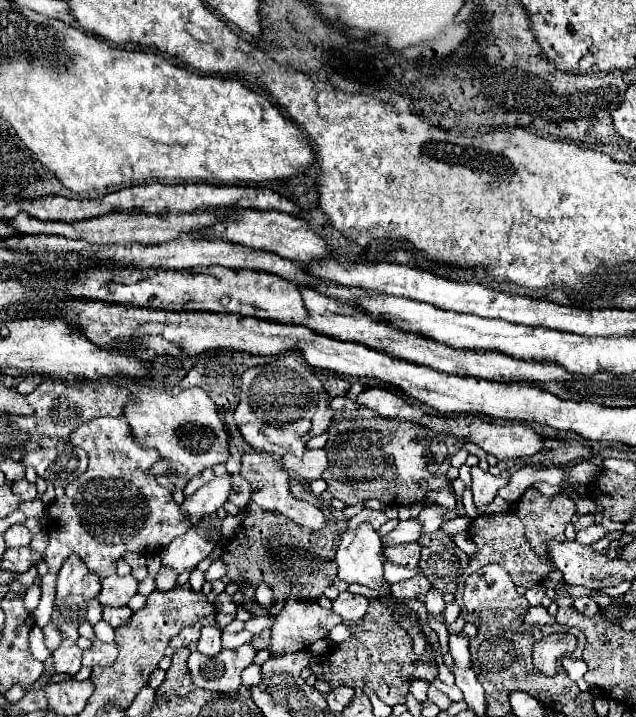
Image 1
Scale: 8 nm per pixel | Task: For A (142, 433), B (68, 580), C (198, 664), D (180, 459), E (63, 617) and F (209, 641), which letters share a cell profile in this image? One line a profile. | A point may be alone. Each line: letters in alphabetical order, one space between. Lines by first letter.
A D
B E
C
F

